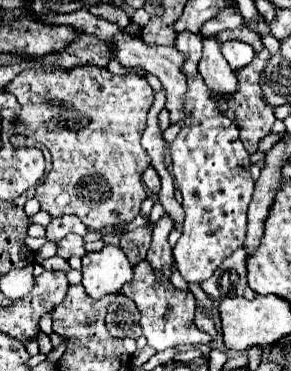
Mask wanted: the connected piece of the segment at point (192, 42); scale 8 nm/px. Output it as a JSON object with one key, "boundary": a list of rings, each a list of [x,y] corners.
{"boundary":[[[192,31],[178,33],[176,49],[186,55],[182,71],[188,75],[188,93],[184,99],[184,127],[170,143],[172,175],[176,187],[182,191],[182,207],[186,211],[184,231],[174,247],[174,259],[180,275],[188,283],[200,285],[226,257],[230,257],[238,247],[244,247],[246,211],[254,193],[254,179],[250,177],[250,153],[240,141],[238,127],[220,113],[198,75],[202,35]]]}

